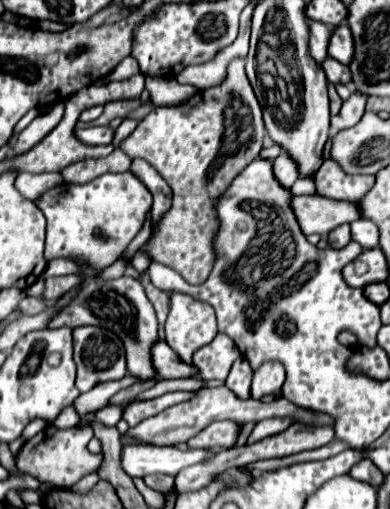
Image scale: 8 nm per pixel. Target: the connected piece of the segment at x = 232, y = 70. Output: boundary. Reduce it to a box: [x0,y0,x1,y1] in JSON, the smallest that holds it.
[121,62,265,284]

